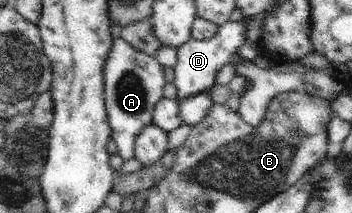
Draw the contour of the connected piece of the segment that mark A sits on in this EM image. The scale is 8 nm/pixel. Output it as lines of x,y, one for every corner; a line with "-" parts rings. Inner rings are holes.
123,37
114,43
104,66
105,100
108,123
121,155
126,161
134,157
134,146
139,133
152,123
155,105
163,98
164,66
152,56
137,50

